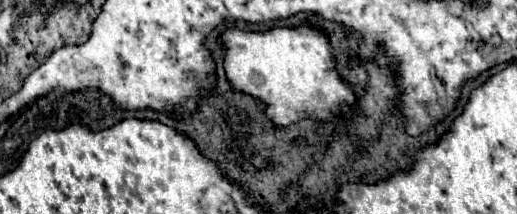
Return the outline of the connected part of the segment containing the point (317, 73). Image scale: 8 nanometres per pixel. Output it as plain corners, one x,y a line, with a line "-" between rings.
306,23
264,33
228,29
222,35
222,43
226,47
224,71
232,87
264,101
266,115
278,125
292,125
308,115
326,121
340,109
340,105
354,103
352,85
340,79
330,57
328,35
310,29

